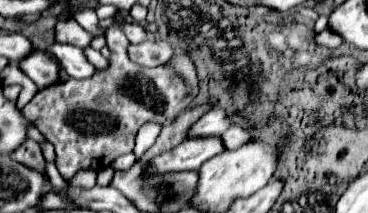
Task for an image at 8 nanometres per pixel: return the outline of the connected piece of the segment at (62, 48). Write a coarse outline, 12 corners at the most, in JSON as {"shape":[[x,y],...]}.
{"shape":[[67,43],[47,49],[65,65],[73,79],[89,79],[97,73],[87,61],[85,49]]}

